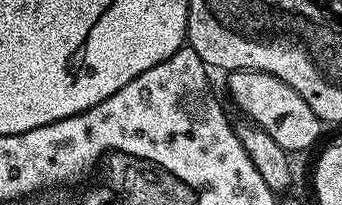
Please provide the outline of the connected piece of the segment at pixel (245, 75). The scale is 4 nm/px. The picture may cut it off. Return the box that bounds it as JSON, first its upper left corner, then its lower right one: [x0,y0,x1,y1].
[227,70,322,150]

